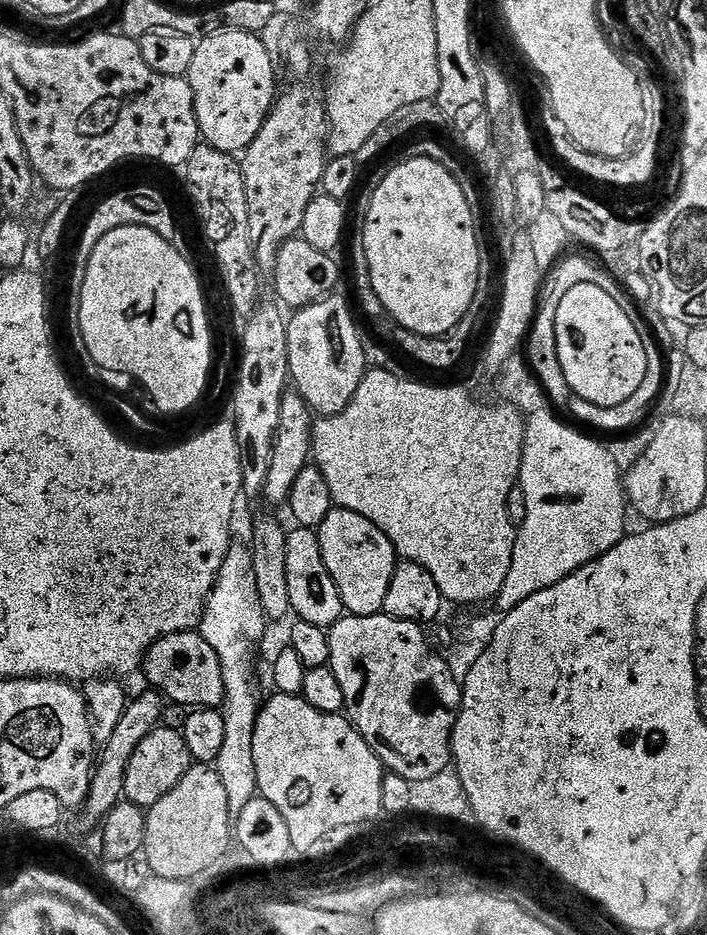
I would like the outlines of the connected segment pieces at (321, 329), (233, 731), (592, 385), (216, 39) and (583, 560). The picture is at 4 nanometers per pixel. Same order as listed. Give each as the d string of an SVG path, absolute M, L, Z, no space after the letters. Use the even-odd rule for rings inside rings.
M340 294L297 309L287 321L287 358L291 383L319 417L337 416L350 404L368 371L362 334Z
M240 542L233 543L222 562L222 570L216 576L216 584L204 607L204 617L198 629L202 638L210 642L218 662L222 662L224 698L220 712L225 729L221 753L215 762L216 773L225 787L228 813L233 817L242 812L258 794L257 771L254 765L253 736L257 724L260 698L254 692L256 680L256 651L264 640L266 617L258 598L258 586L252 573L252 553Z
M581 282L573 286L573 288L565 294L562 302L558 302L558 314L556 315L556 329L558 330L558 362L562 362L562 374L566 374L566 382L570 386L573 396L584 398L588 402L592 402L598 407L614 408L622 405L628 398L638 394L638 386L642 386L642 382L646 378L647 354L646 346L642 342L642 331L632 321L632 316L626 309L620 305L621 301L617 297L611 296L606 290L602 290L602 286L594 286L587 282Z
M213 32L197 43L194 62L190 62L187 81L194 94L194 110L203 143L231 154L243 153L254 142L258 130L266 122L276 102L276 68L272 65L273 53L266 50L263 39L250 32Z
M533 411L524 425L524 449L518 486L522 494L526 494L526 518L518 525L510 574L506 574L506 582L502 582L502 590L494 601L501 613L514 610L514 606L526 602L530 594L538 594L538 590L546 590L582 566L599 560L614 546L618 546L618 542L626 535L624 519L628 512L630 516L630 505L626 499L622 469L611 451L607 447L604 449L598 441L583 436L578 429L563 424L554 413L546 411Z

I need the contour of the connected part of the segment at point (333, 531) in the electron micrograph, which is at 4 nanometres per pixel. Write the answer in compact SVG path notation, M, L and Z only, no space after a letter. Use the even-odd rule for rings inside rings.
M339 506L326 514L320 523L318 535L326 570L330 570L330 578L334 578L338 586L345 613L354 616L383 613L386 590L390 590L390 578L394 578L398 563L396 548L390 538L386 538L386 534L382 534L374 522L362 518L362 514Z

